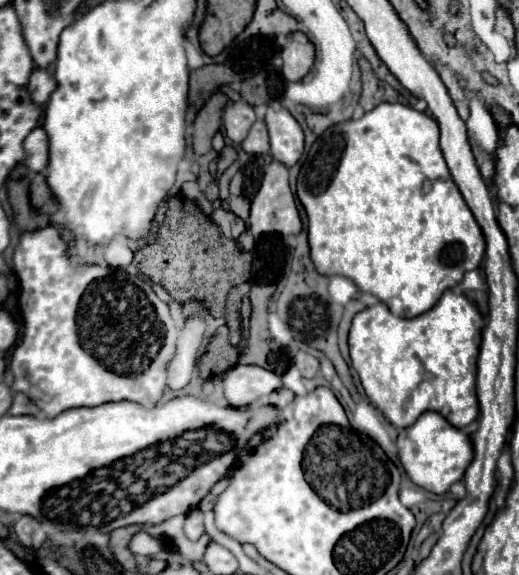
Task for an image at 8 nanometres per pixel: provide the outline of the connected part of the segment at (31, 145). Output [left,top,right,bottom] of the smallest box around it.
[24,128,48,172]

